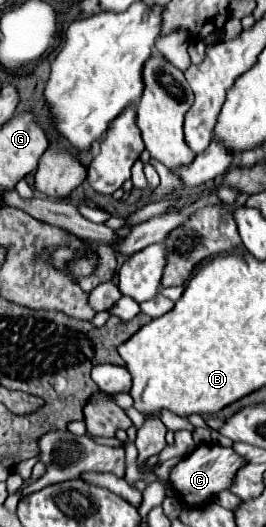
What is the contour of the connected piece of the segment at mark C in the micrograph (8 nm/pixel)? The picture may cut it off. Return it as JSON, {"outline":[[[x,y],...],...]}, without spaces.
{"outline":[[[201,443],[185,455],[169,473],[169,481],[175,485],[179,495],[183,497],[185,505],[189,507],[199,507],[207,501],[211,501],[219,491],[227,489],[233,483],[233,475],[237,469],[245,465],[245,459],[241,459],[231,447],[221,447],[217,443]]]}

